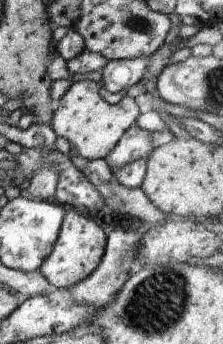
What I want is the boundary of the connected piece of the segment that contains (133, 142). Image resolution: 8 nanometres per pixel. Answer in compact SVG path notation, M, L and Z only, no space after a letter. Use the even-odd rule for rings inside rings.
M136 123L128 128L114 150L105 158L111 172L124 169L126 164L139 158L147 158L155 149L151 134L152 132L139 128Z

